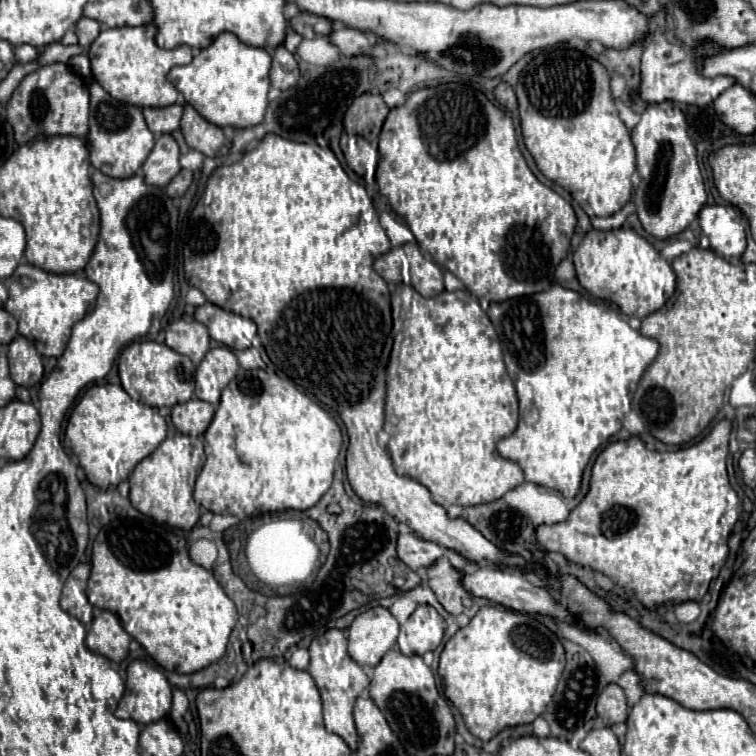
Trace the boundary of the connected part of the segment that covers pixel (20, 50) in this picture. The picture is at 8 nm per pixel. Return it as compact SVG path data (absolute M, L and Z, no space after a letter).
M22 44L22 46L14 48L14 54L16 54L18 62L32 62L38 56L38 50L30 44Z

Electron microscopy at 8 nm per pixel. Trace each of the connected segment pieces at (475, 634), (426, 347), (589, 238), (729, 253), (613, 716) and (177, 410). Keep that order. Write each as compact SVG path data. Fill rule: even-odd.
M484 606L466 628L460 628L440 654L438 674L444 680L446 698L460 710L466 728L480 740L492 740L500 730L534 722L554 696L558 678L564 670L564 646L558 636L536 618L508 608Z
M400 284L396 288L396 292L391 295L391 309L393 319L393 347L390 353L389 363L387 366L386 376L386 402L385 402L385 423L384 430L390 434L390 440L386 444L386 450L392 458L394 470L402 476L410 476L414 480L418 480L420 484L424 484L434 502L448 508L452 504L484 504L484 502L494 502L498 498L502 498L508 490L512 490L514 486L524 482L524 472L516 462L510 462L506 458L502 458L496 452L496 444L500 438L510 436L516 430L518 424L518 398L516 398L516 390L514 384L506 372L504 360L502 360L502 348L496 336L496 330L492 326L492 322L488 320L486 312L480 308L476 296L468 294L466 290L456 290L456 292L440 292L440 296L434 298L424 298L420 296L411 286Z
M630 226L590 230L574 252L576 276L582 288L602 300L612 300L626 316L648 316L660 310L674 294L676 274L662 254Z
M704 206L698 214L700 228L710 240L710 248L722 258L740 258L746 250L746 230L742 214L734 206Z
M608 684L602 694L598 696L598 704L596 704L596 712L598 718L606 724L618 724L618 722L626 722L628 718L628 704L626 704L626 694L618 684Z
M192 398L184 404L176 404L172 408L174 426L182 434L190 434L190 436L204 434L212 416L214 416L214 406L204 400L198 400L198 398Z

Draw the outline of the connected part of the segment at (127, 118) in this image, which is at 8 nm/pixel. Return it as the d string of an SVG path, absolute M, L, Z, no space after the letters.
M98 82L90 84L90 162L96 170L112 178L130 178L134 176L144 160L148 158L154 136L148 130L142 110L114 100Z

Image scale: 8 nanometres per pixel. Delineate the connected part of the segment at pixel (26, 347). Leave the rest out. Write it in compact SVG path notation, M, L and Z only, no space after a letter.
M16 336L8 350L10 376L18 386L34 386L42 380L42 358L28 338Z

